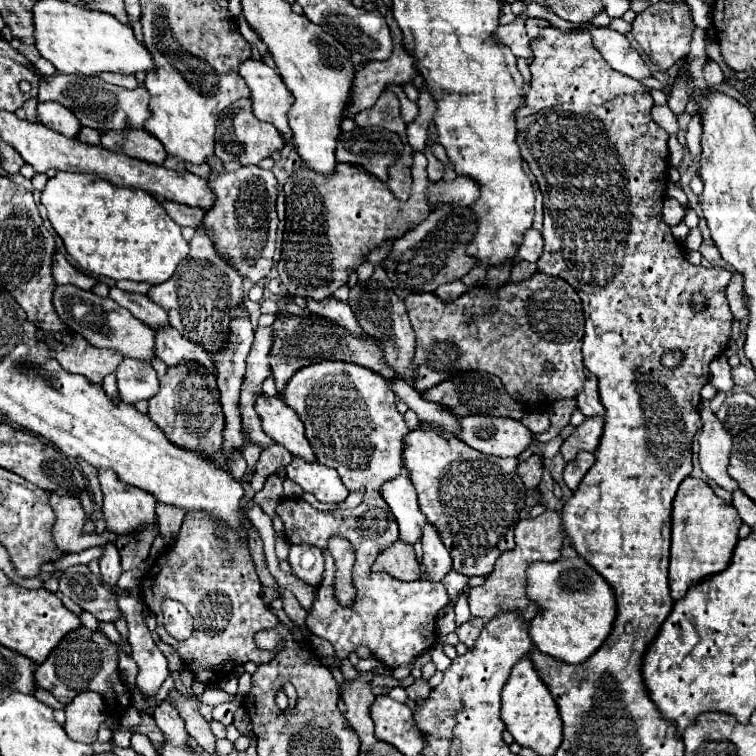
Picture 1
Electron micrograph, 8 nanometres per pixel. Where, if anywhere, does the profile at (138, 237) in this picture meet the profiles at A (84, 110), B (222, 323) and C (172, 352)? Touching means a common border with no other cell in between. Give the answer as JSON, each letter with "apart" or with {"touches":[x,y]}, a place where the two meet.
{"A":"apart","B":{"touches":[176,267]},"C":"apart"}

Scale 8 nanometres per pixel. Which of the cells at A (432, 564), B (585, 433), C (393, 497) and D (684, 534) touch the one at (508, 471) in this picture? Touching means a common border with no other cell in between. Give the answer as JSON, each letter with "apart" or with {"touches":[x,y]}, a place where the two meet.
{"A":{"touches":[441,541]},"B":"apart","C":{"touches":[417,495]},"D":"apart"}

